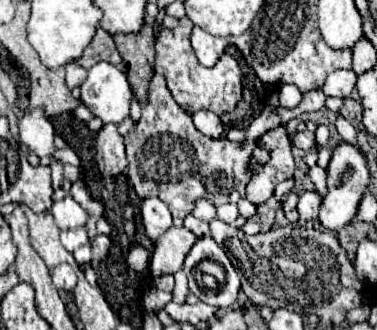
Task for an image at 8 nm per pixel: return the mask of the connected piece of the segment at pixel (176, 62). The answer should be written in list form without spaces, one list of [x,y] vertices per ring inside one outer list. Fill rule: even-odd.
[[[183,16],[179,20],[179,26],[173,30],[165,28],[163,24],[159,26],[157,44],[155,44],[155,50],[157,50],[155,72],[167,80],[169,92],[187,114],[193,114],[197,110],[211,110],[215,114],[227,114],[241,100],[241,90],[243,90],[241,68],[233,56],[223,56],[223,60],[219,60],[213,68],[201,66],[189,42],[191,30],[193,30],[193,22],[189,22],[187,16]]]

